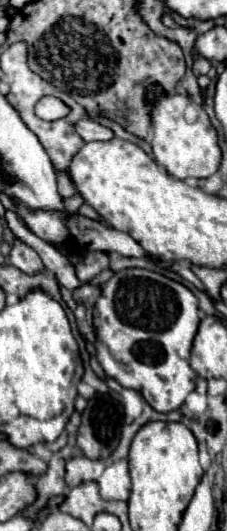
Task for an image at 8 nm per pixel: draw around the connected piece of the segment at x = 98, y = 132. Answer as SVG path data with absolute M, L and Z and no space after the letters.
M82 118L80 122L76 122L74 128L76 128L78 136L80 136L84 142L90 142L90 140L110 140L110 138L114 136L112 130L100 126L100 124L96 124L96 122L92 122L90 118Z

